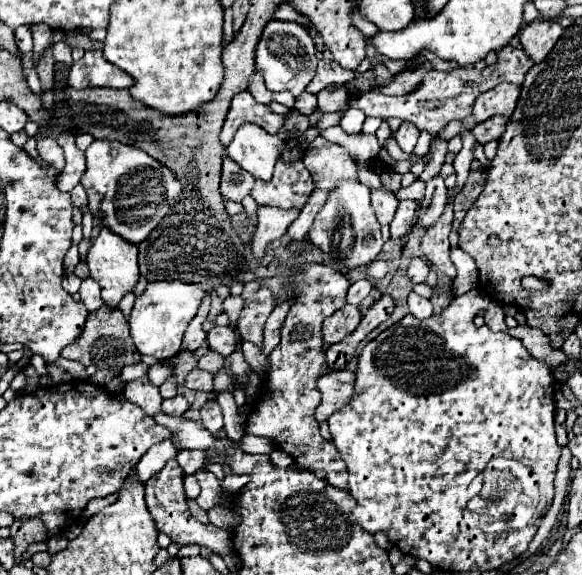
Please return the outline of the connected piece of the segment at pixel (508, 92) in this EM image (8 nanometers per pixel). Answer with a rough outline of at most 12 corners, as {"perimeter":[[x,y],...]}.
{"perimeter":[[501,83],[481,93],[471,117],[511,117],[519,87]]}

